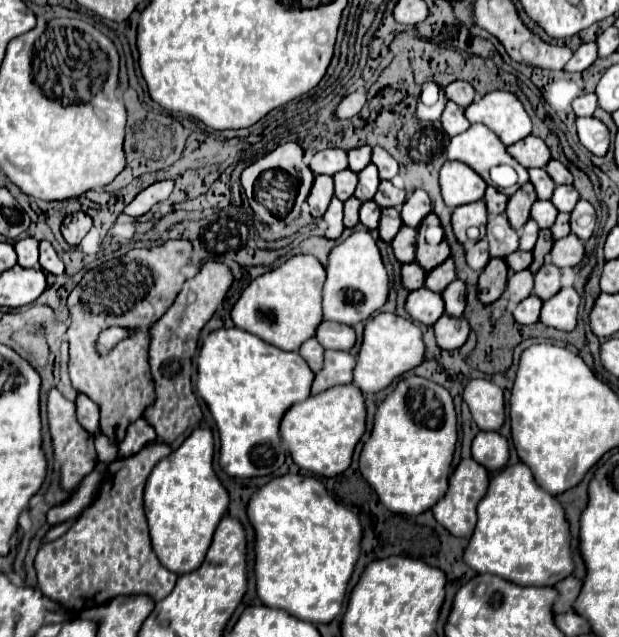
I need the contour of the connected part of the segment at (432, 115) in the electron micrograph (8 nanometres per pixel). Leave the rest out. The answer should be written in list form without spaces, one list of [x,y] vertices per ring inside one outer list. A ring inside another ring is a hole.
[[[433,86],[435,92],[439,92],[435,98],[429,98],[429,94],[423,94],[423,98],[417,104],[417,118],[419,120],[439,120],[445,104],[447,104],[447,96],[443,94],[443,90],[437,90],[437,86]]]

